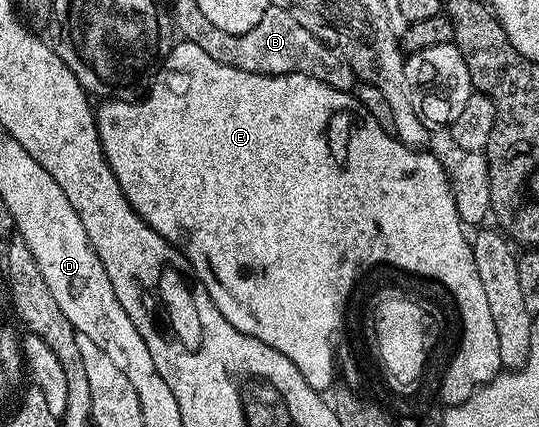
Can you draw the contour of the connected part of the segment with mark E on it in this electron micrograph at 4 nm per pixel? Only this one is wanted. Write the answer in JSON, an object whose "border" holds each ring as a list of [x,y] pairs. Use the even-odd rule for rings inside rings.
{"border":[[[177,41],[170,47],[168,57],[158,67],[144,98],[140,101],[106,99],[100,105],[102,107],[98,106],[95,111],[97,132],[101,138],[103,153],[107,157],[107,165],[111,165],[111,173],[115,173],[119,189],[123,189],[123,197],[127,197],[135,213],[143,217],[143,221],[147,221],[149,227],[159,233],[159,237],[163,237],[171,246],[178,247],[185,254],[193,274],[207,289],[215,309],[219,309],[219,313],[223,313],[223,317],[227,317],[227,321],[231,321],[231,325],[235,325],[239,333],[255,337],[263,341],[263,345],[271,345],[271,349],[279,349],[279,353],[283,353],[283,357],[293,362],[295,369],[299,369],[307,385],[314,391],[324,392],[324,387],[332,385],[333,375],[335,379],[338,307],[341,306],[341,295],[345,295],[345,286],[349,285],[349,279],[353,279],[353,267],[357,267],[361,259],[389,259],[389,263],[401,263],[401,267],[413,267],[413,271],[429,271],[429,275],[437,275],[437,279],[445,279],[445,283],[449,283],[449,288],[456,292],[455,299],[460,307],[471,305],[475,309],[473,323],[477,341],[460,346],[457,363],[453,363],[453,371],[449,371],[449,380],[445,383],[444,400],[447,405],[462,403],[478,387],[485,386],[502,370],[499,333],[495,333],[491,305],[487,305],[483,285],[479,282],[479,273],[475,270],[473,245],[470,236],[465,236],[466,224],[462,223],[461,214],[455,205],[455,197],[449,184],[450,172],[435,156],[428,155],[428,150],[408,147],[406,143],[399,142],[396,135],[383,130],[379,121],[375,121],[375,117],[371,117],[350,92],[335,89],[303,73],[247,73],[243,69],[223,65],[223,61],[215,61],[215,57],[203,53],[199,45]]]}

